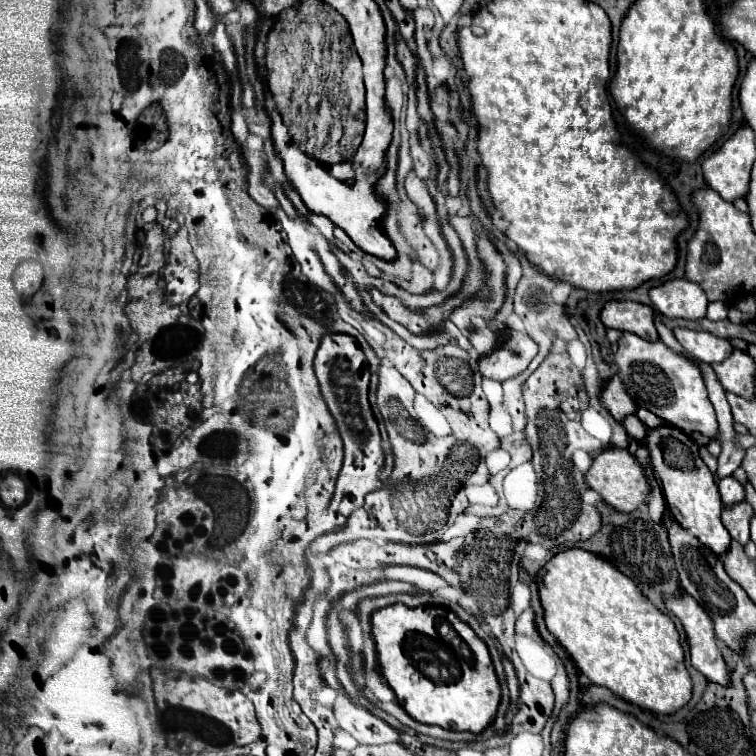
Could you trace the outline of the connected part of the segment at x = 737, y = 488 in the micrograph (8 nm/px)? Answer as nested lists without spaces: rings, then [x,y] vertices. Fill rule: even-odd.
[[[729,475],[729,477],[719,479],[717,487],[719,487],[719,495],[721,495],[723,505],[729,507],[729,505],[735,505],[735,503],[745,501],[745,489],[743,489],[743,485],[735,477]]]

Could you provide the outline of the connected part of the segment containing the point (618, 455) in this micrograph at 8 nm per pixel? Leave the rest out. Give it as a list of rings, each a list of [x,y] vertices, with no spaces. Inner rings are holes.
[[[609,447],[609,449],[601,451],[595,457],[589,471],[585,473],[585,479],[591,489],[601,493],[605,503],[609,503],[613,509],[617,509],[621,513],[635,511],[647,499],[647,495],[651,491],[649,483],[645,479],[645,473],[643,473],[641,465],[637,463],[637,459],[627,449],[617,449],[617,447]]]

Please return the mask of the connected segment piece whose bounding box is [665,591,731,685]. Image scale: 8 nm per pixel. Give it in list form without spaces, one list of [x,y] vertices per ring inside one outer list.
[[[679,591],[675,597],[665,597],[665,603],[667,603],[667,609],[673,611],[683,627],[685,627],[685,633],[687,633],[687,639],[689,639],[689,647],[691,647],[691,663],[697,671],[701,671],[709,681],[715,681],[719,685],[729,685],[729,667],[725,665],[725,659],[717,647],[717,637],[715,637],[715,631],[713,631],[713,621],[711,617],[705,613],[705,609],[701,609],[701,605],[697,605],[697,601],[693,601],[693,597],[689,597],[687,593]]]

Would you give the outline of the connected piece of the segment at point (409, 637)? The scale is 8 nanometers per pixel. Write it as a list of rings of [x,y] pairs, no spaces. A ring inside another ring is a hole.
[[[397,603],[375,611],[371,617],[371,625],[383,677],[389,681],[389,687],[393,687],[397,699],[405,703],[405,711],[415,721],[439,725],[447,731],[471,733],[481,733],[487,725],[493,723],[501,699],[501,687],[489,657],[489,649],[473,633],[473,629],[467,623],[463,623],[449,607],[427,605],[411,609]]]

